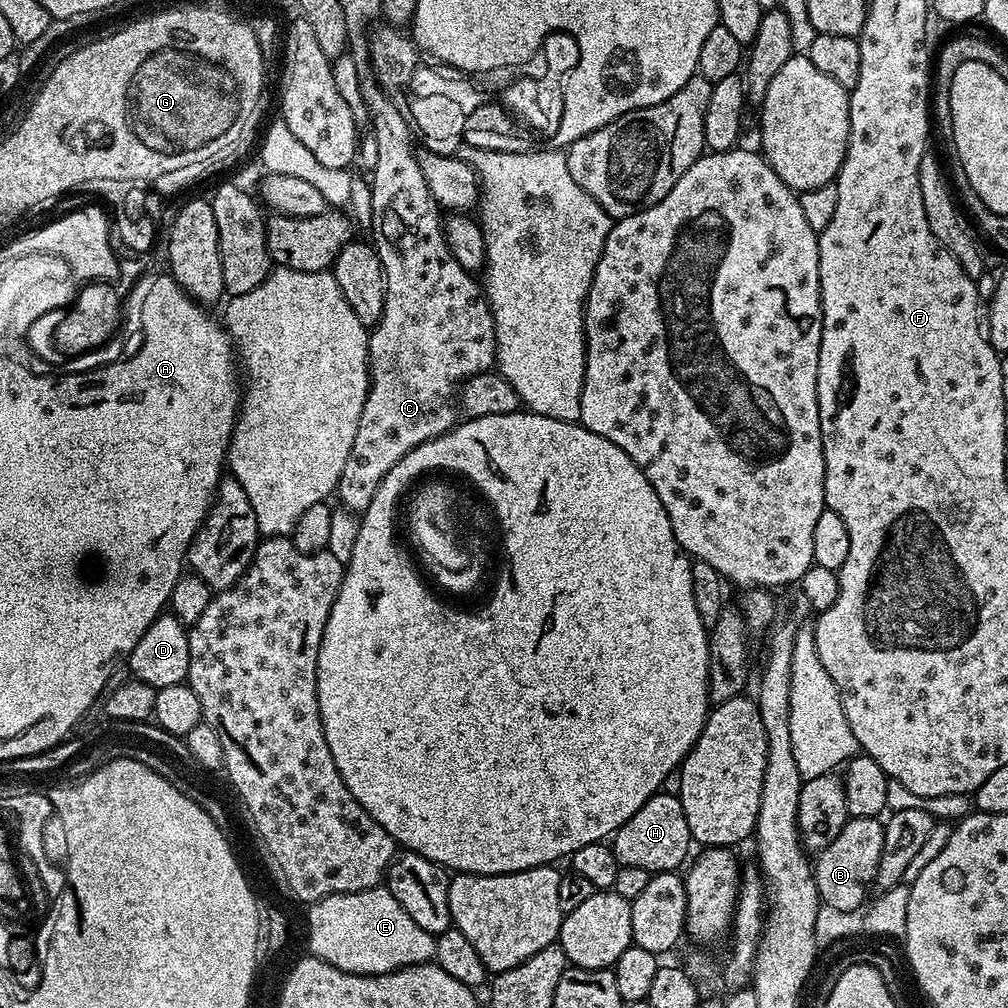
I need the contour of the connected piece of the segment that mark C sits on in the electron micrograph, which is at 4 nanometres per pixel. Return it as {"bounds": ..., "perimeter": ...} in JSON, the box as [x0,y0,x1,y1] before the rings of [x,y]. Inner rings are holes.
{"bounds":[336,82,497,514],"perimeter":[[[364,82],[361,86],[361,92],[362,98],[365,99],[365,104],[368,107],[370,137],[378,146],[378,160],[370,173],[372,189],[372,220],[370,227],[372,237],[370,237],[370,240],[382,262],[382,271],[384,271],[384,309],[379,322],[368,333],[368,375],[370,377],[368,397],[366,398],[366,406],[362,406],[362,418],[358,418],[358,434],[354,438],[354,446],[350,446],[350,458],[346,458],[346,466],[342,466],[342,478],[336,487],[336,492],[341,500],[339,503],[352,514],[363,514],[366,506],[370,506],[370,498],[374,498],[374,490],[378,490],[382,478],[386,478],[386,474],[390,474],[390,470],[394,470],[394,466],[398,466],[398,462],[402,462],[402,458],[406,458],[406,454],[410,454],[410,450],[414,450],[418,446],[422,446],[422,442],[430,442],[434,438],[446,434],[451,428],[456,427],[458,417],[456,417],[457,409],[454,407],[454,389],[472,376],[479,376],[481,372],[489,371],[497,363],[495,318],[492,316],[492,309],[489,307],[481,281],[471,271],[464,269],[458,260],[454,258],[454,254],[451,253],[445,236],[445,221],[442,216],[440,218],[442,209],[430,194],[430,186],[426,186],[426,178],[422,178],[422,166],[418,166],[418,158],[416,157],[418,148],[416,144],[415,146],[412,145],[414,128],[409,117],[381,90],[379,84]]]}

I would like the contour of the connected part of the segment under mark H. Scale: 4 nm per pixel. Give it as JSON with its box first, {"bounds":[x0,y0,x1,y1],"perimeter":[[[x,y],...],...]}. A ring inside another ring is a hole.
{"bounds":[611,792,694,873],"perimeter":[[[657,792],[611,837],[612,852],[620,865],[642,866],[650,873],[677,871],[689,859],[688,847],[694,841],[690,826],[686,826],[686,810],[682,810],[679,795]]]}

